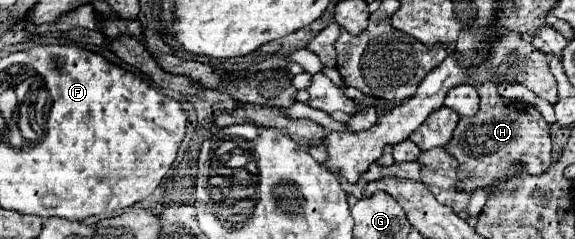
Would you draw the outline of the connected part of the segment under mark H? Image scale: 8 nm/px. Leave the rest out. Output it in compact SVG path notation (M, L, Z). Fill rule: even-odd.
M495 81L481 83L477 91L481 97L479 111L473 117L459 119L453 131L453 139L445 147L445 151L459 163L459 185L455 189L473 193L477 189L511 179L515 175L515 165L521 165L521 171L529 175L543 173L551 165L551 135L549 125L545 123L537 107L525 101L503 99L497 91Z

